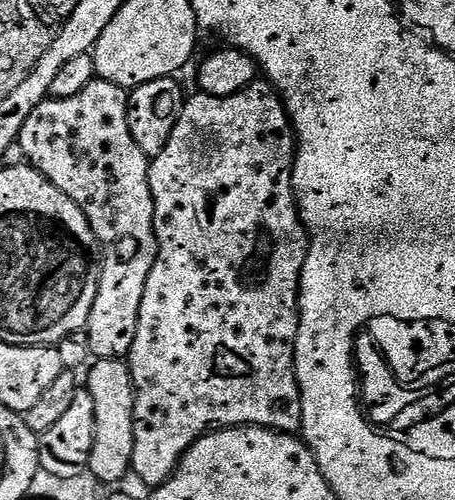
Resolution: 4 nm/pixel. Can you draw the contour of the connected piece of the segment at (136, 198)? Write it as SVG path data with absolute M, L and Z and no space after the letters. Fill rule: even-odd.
M94 79L90 85L83 87L83 91L79 91L79 95L71 95L71 99L42 101L35 107L35 111L31 111L31 115L27 115L27 123L23 123L19 138L19 149L21 145L21 153L25 156L22 158L81 208L101 245L101 278L99 291L95 295L95 307L91 307L87 326L87 349L94 358L103 361L128 358L139 327L143 287L147 287L147 279L157 262L153 196L149 186L151 158L139 151L139 143L131 139L131 127L127 123L128 110L126 90L112 85L110 81Z

